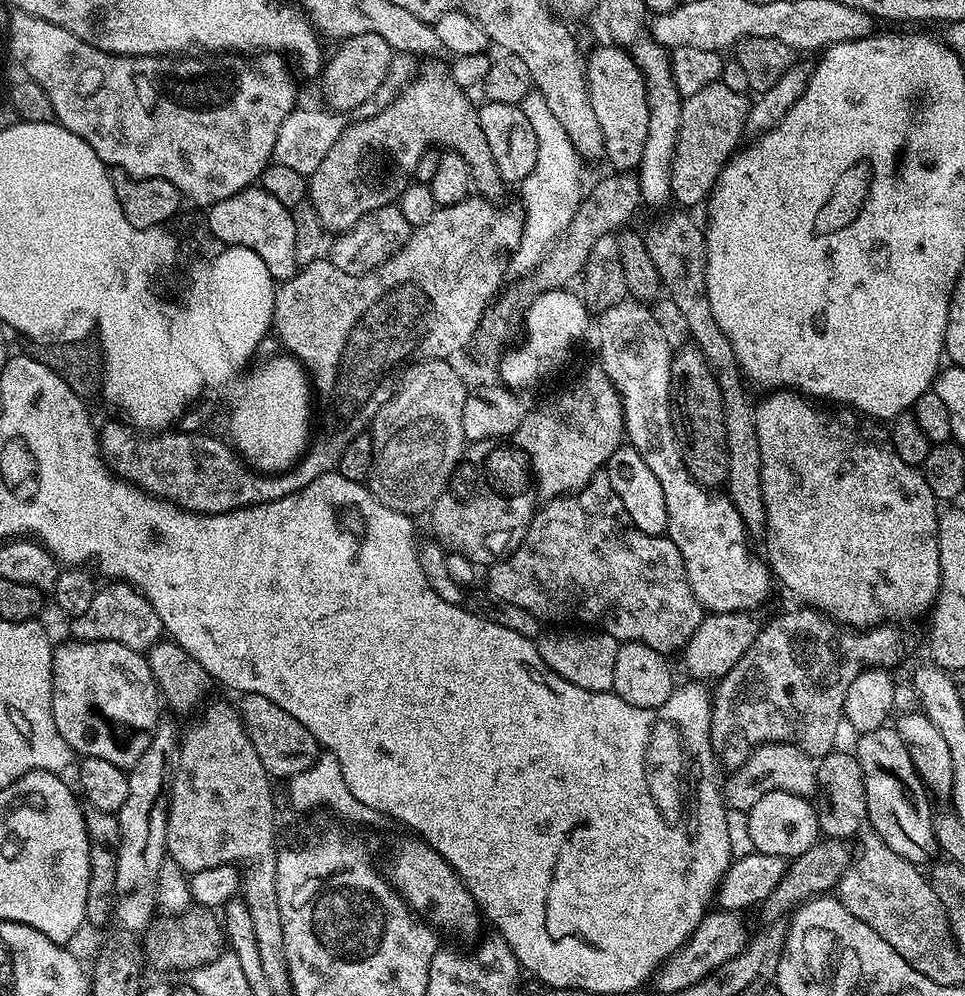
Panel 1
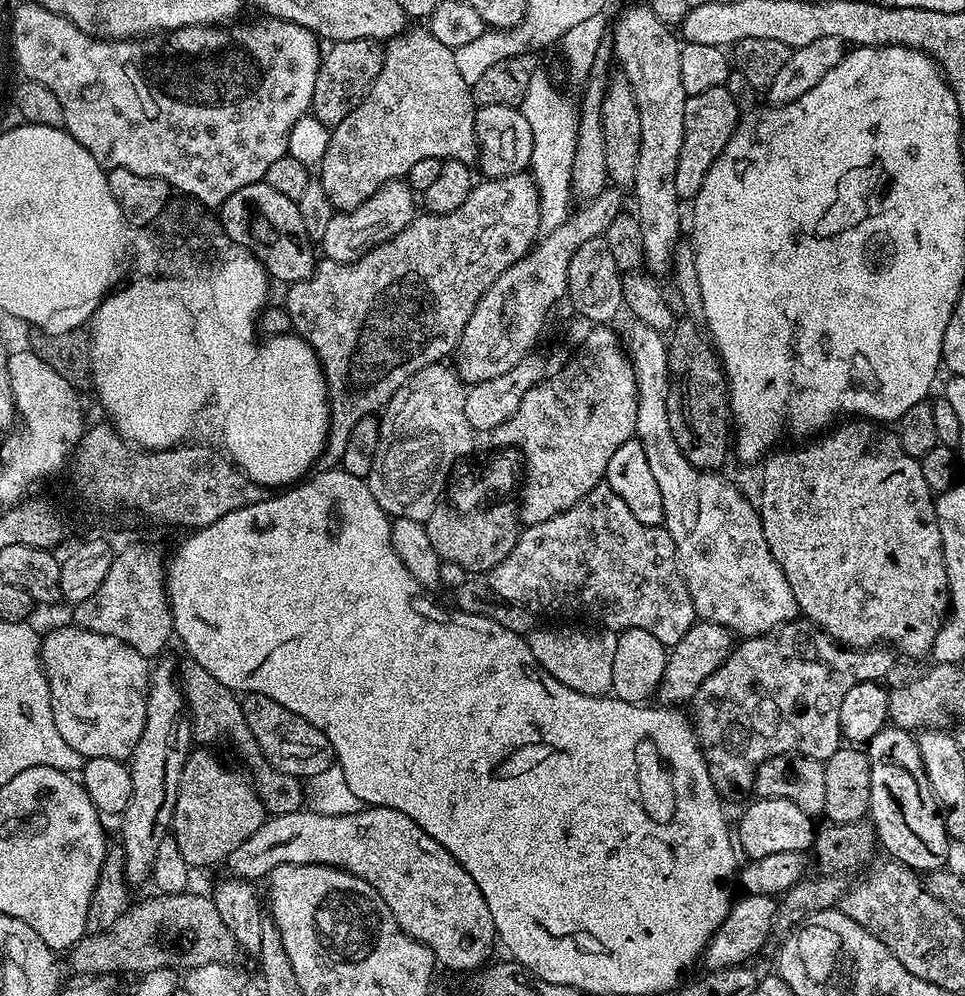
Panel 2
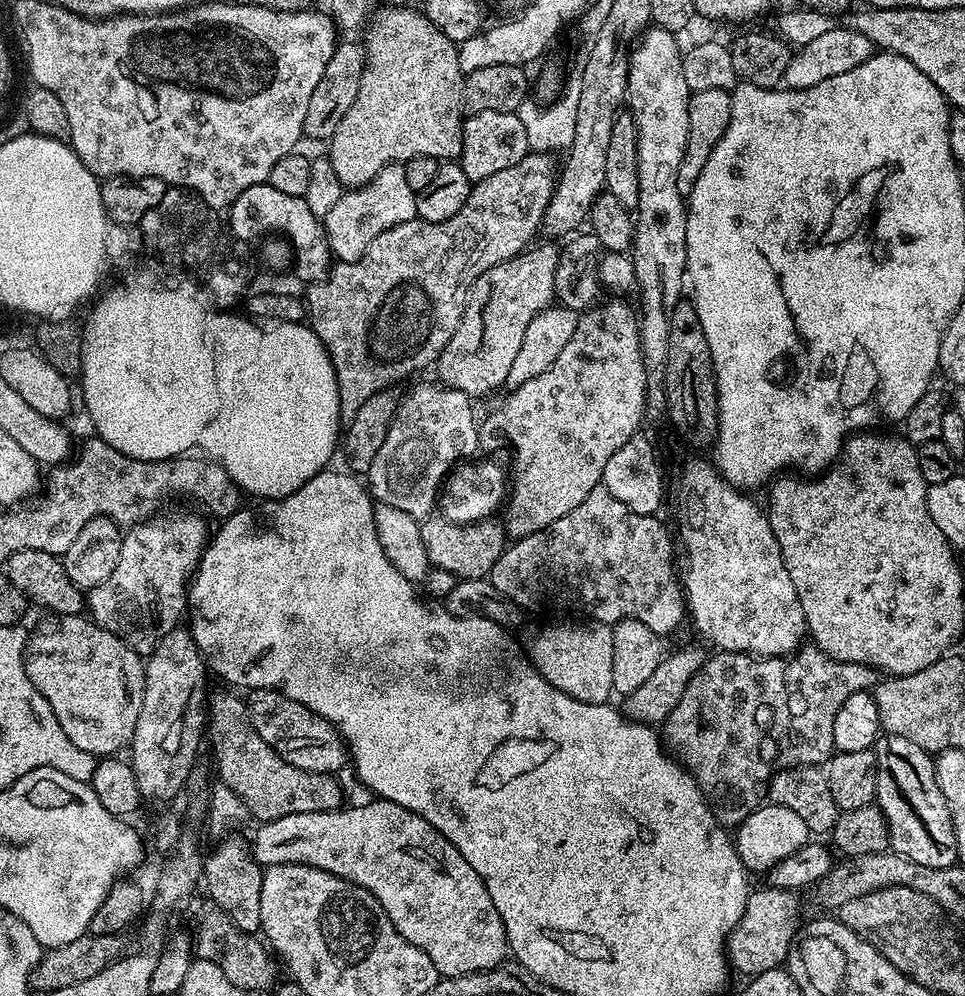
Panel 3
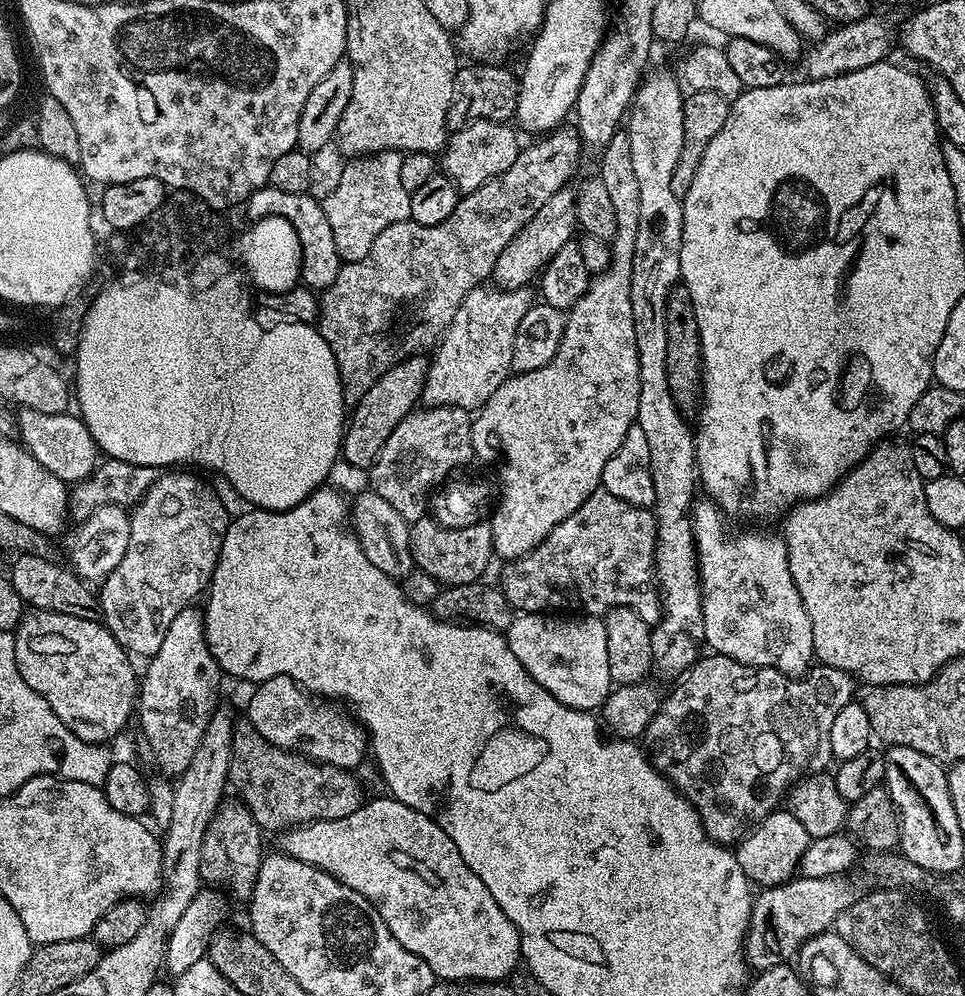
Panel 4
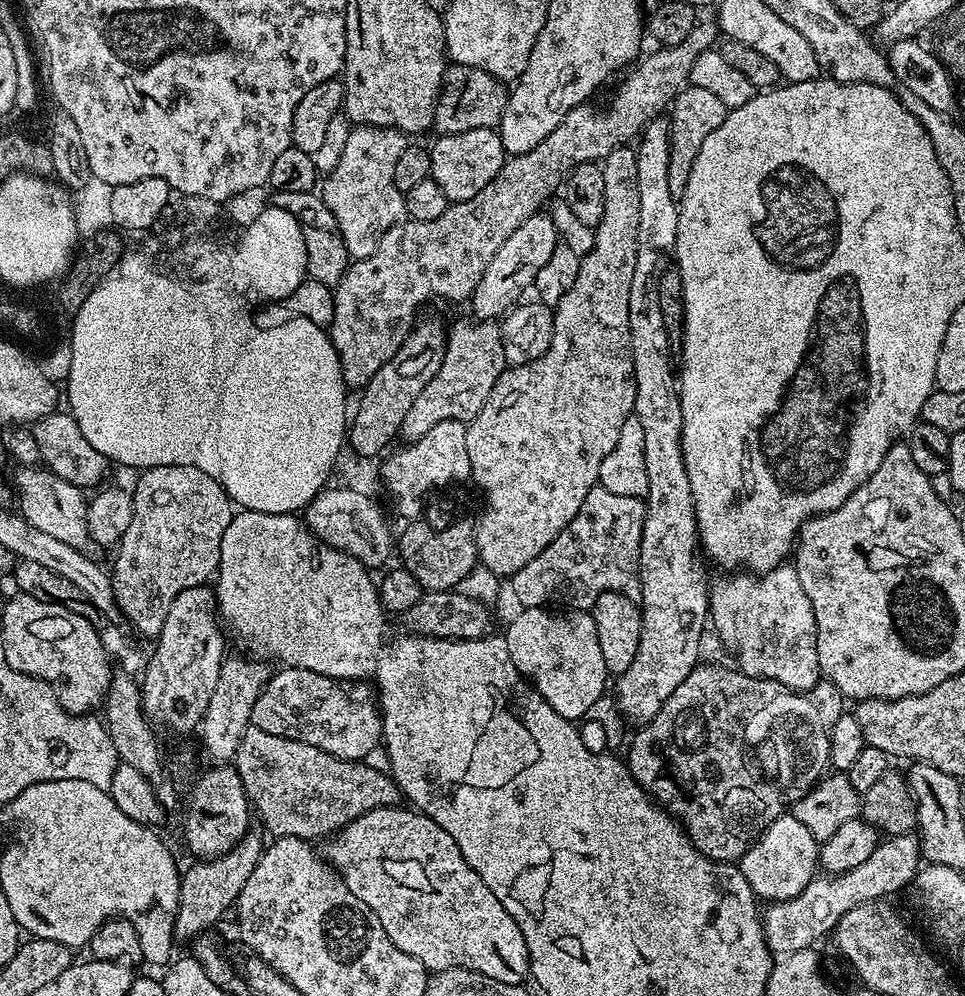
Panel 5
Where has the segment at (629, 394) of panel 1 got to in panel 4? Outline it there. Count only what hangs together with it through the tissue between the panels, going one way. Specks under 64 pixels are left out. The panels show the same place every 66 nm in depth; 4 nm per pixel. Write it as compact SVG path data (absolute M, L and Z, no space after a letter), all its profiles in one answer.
M711 498L697 499L692 506L705 645L713 653L729 656L755 668L776 668L789 678L803 677L814 664L814 634L810 614L806 614L806 606L790 574L788 548L779 535L763 536L760 532L744 532L741 536L731 536L724 529L720 515L721 509Z

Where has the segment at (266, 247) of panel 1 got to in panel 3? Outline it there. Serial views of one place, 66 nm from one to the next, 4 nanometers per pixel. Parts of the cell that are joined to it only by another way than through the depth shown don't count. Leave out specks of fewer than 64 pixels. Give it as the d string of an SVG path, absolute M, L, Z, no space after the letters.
M265 182L258 186L250 186L250 190L242 190L242 194L238 194L238 198L232 203L232 207L227 209L226 216L227 231L240 240L259 241L271 234L279 234L287 240L294 268L296 264L296 276L304 280L305 285L314 284L328 275L334 257L328 236L324 233L324 221L314 214L314 210L310 210L302 196L282 194L282 190L274 190L274 186Z

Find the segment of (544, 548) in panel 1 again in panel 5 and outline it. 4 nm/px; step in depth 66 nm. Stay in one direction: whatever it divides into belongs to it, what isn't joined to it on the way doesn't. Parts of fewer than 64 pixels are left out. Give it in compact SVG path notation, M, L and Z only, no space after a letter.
M594 487L574 518L522 570L510 577L512 592L521 609L563 606L568 610L590 610L603 592L621 592L640 600L640 547L644 525L644 500L639 496L610 494Z

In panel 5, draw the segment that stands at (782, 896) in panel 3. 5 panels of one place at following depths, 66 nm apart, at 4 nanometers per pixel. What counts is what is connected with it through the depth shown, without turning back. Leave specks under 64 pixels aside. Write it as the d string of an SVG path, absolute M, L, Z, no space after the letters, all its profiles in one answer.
M907 832L901 836L881 839L874 854L870 854L862 866L854 866L854 870L843 872L841 876L824 874L813 878L802 894L789 900L769 903L768 912L766 908L762 916L764 941L768 949L774 954L787 954L819 945L819 940L827 932L828 935L835 933L846 910L854 910L854 906L871 900L892 898L895 892L902 891L907 884L911 885L915 881L921 867L922 840L919 835Z

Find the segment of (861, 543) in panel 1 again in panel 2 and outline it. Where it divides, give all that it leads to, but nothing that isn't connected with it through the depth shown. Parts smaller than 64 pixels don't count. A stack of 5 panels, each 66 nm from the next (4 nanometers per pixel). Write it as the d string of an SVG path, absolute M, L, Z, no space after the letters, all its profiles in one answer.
M867 418L849 420L852 420L849 424L837 423L819 438L797 443L800 444L797 448L781 447L763 461L764 473L760 476L758 511L766 546L770 546L770 554L774 554L774 562L782 566L782 574L786 574L786 582L790 582L794 590L796 607L802 613L803 619L812 621L821 632L831 636L837 644L842 644L845 648L891 646L901 657L927 657L931 653L934 638L944 625L945 616L948 615L946 562L942 562L942 534L938 534L934 494L930 486L926 486L919 459L902 450L902 442L896 437L895 431L888 429L887 432L884 429L887 427Z

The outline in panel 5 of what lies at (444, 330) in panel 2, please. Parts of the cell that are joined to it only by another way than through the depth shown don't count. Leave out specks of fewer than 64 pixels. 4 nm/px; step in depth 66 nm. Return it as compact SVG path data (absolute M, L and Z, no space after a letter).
M696 23L694 30L690 30L687 38L678 42L678 46L660 46L655 49L657 52L650 53L648 57L645 55L627 73L629 76L613 94L609 108L599 112L598 109L591 108L591 103L588 102L572 108L566 118L562 118L562 122L558 122L558 126L554 126L554 130L550 130L550 134L546 134L546 138L542 138L542 142L534 146L534 150L505 159L499 174L485 188L478 190L474 198L449 203L448 209L438 218L434 218L434 222L407 219L403 224L395 224L390 230L386 230L386 234L382 234L374 254L364 260L352 260L344 271L344 277L334 285L334 318L330 325L332 345L338 354L345 385L349 389L363 389L370 382L370 378L374 378L374 374L378 374L378 370L382 370L382 366L386 366L386 362L394 358L417 319L416 311L427 300L437 296L440 300L467 301L474 286L478 286L478 278L486 274L486 266L490 266L490 258L494 258L498 246L502 246L502 242L506 242L506 238L510 238L510 234L514 234L514 230L518 230L518 226L522 226L526 218L537 215L543 209L540 207L549 201L555 188L557 191L561 187L564 177L572 169L580 164L603 162L614 149L635 141L649 121L659 117L663 113L660 111L663 108L665 111L671 105L672 99L685 88L698 54L709 51L717 43L716 36L718 37L718 28L715 23Z

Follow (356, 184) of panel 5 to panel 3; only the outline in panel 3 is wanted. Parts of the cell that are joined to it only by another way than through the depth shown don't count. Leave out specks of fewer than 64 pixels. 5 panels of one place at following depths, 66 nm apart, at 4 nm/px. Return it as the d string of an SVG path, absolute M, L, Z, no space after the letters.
M387 164L361 188L353 188L341 194L338 202L334 202L330 214L322 218L333 257L340 262L354 262L366 254L366 246L370 246L378 234L402 222L417 219L416 194L406 183L404 164Z

